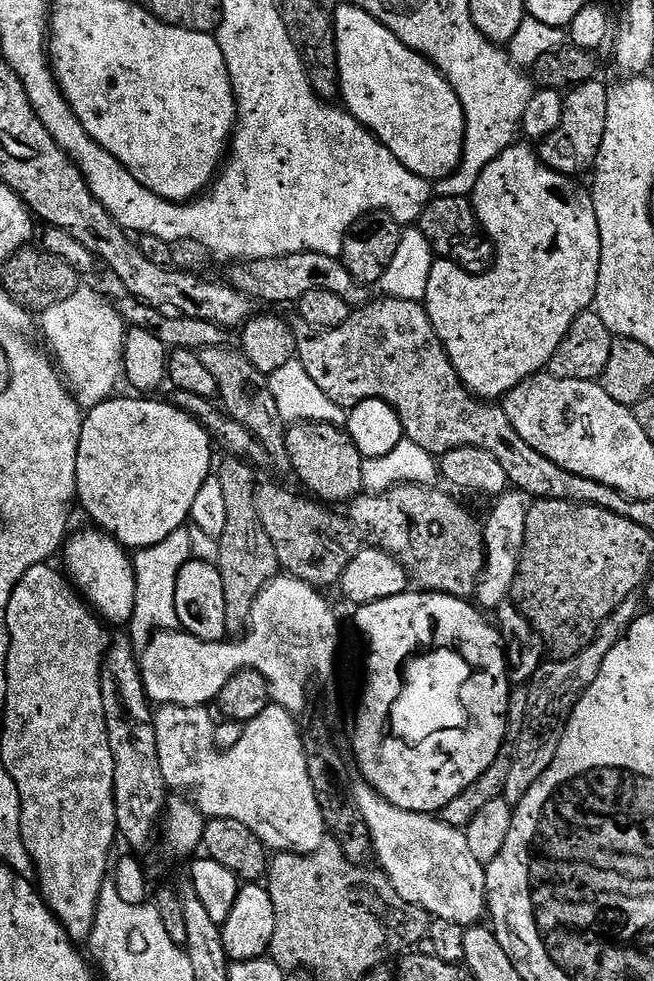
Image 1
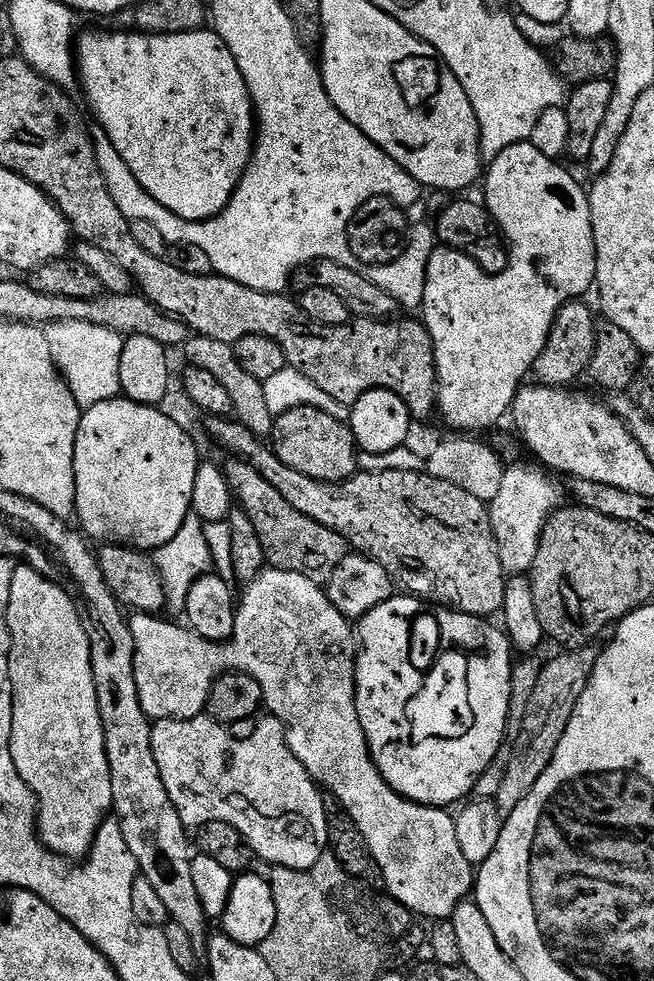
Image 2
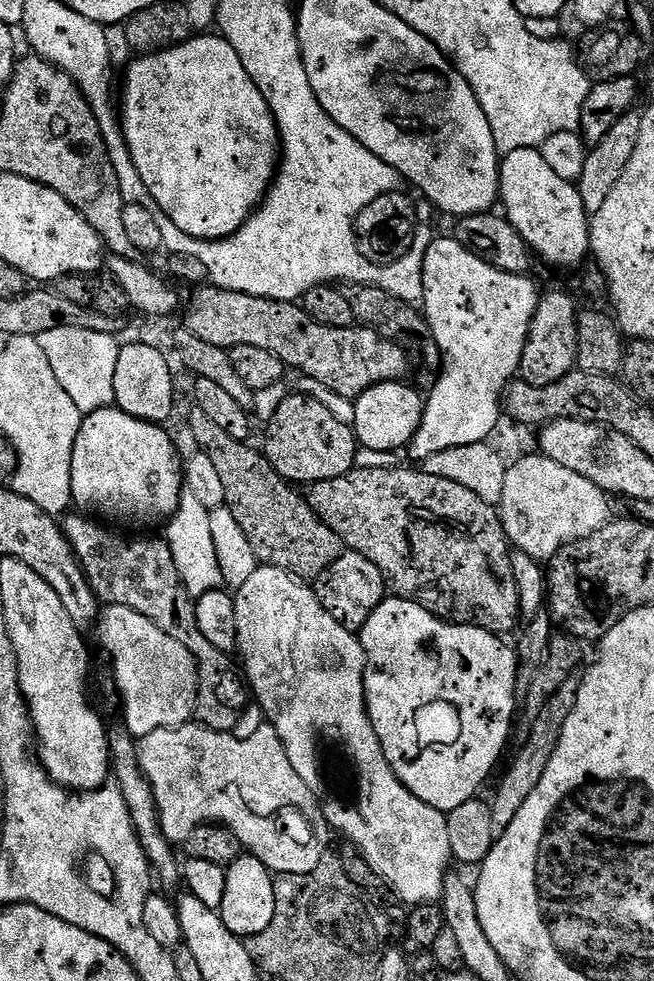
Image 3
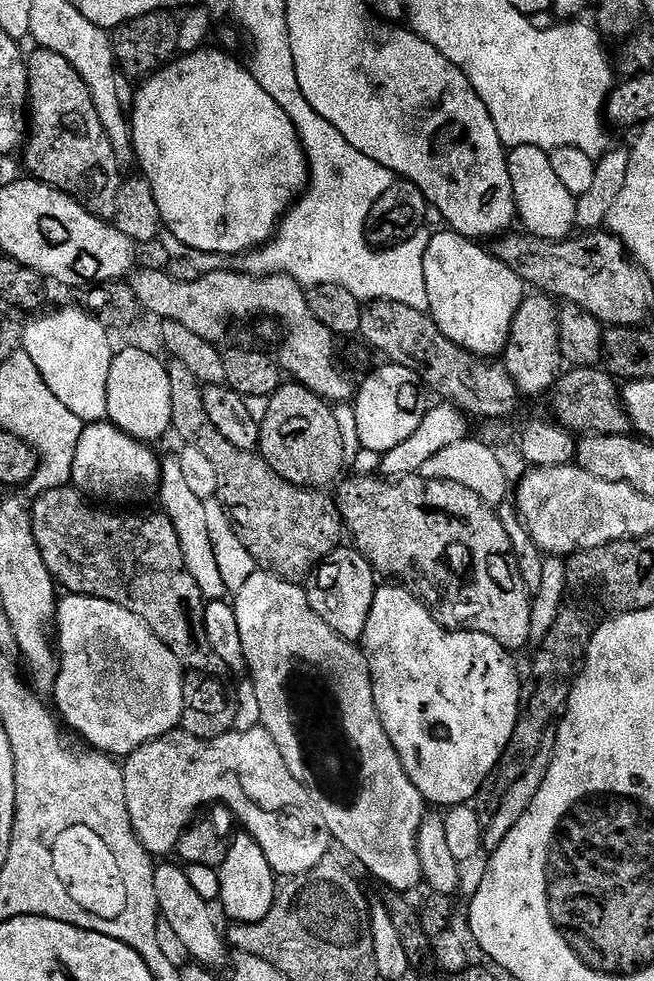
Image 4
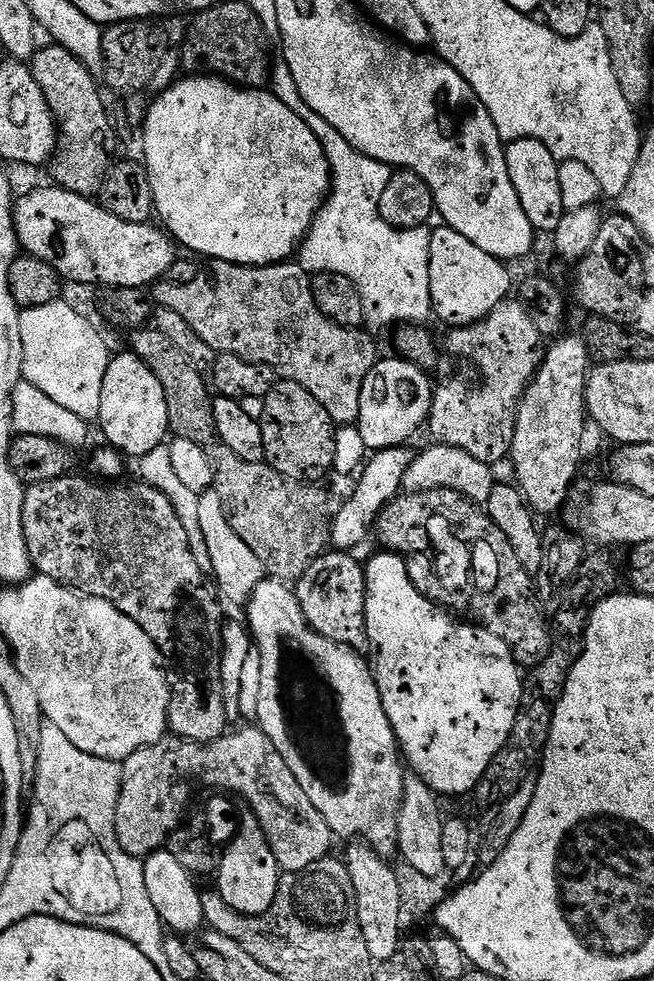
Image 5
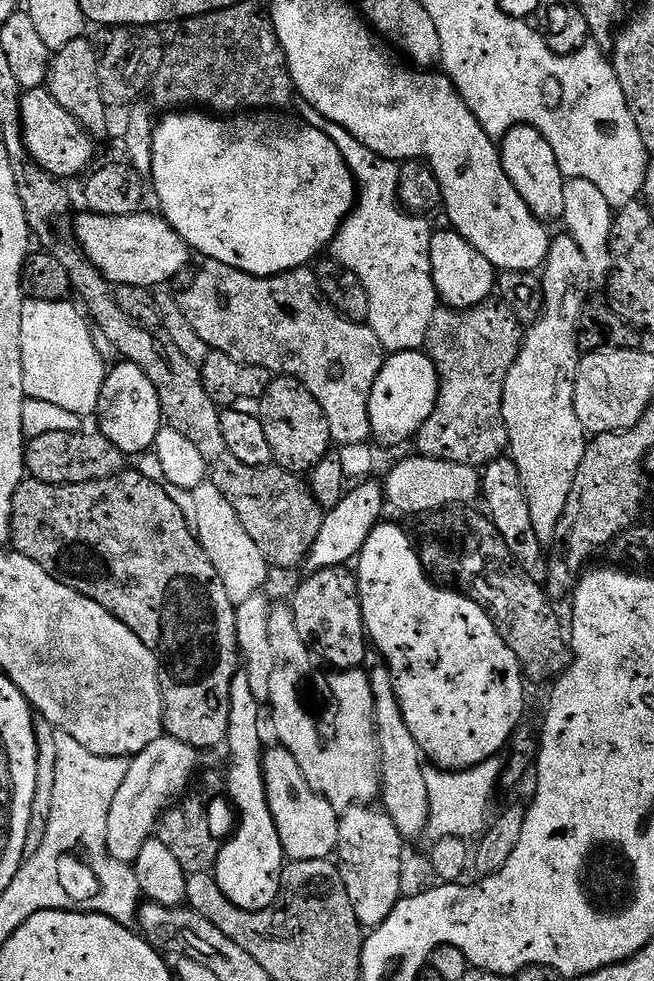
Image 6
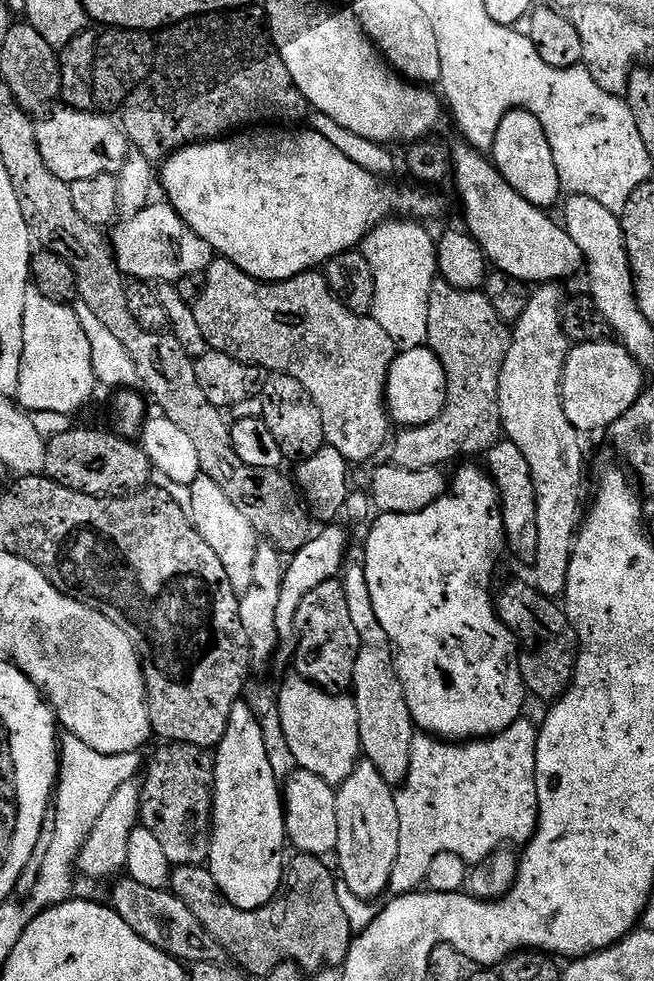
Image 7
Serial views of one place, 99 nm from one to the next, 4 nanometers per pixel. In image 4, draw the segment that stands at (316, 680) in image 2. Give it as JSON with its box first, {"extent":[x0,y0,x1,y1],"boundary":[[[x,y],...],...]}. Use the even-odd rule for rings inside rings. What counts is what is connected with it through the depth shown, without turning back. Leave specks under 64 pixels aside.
{"extent":[54,571,426,894],"boundary":[[[256,571],[246,582],[246,586],[242,586],[242,590],[235,593],[234,607],[242,630],[246,672],[250,677],[250,681],[257,688],[259,709],[261,711],[260,723],[268,731],[270,738],[274,738],[278,750],[282,750],[282,758],[286,758],[286,766],[290,770],[290,774],[294,774],[294,778],[298,778],[300,785],[310,794],[310,802],[314,802],[314,806],[318,806],[318,814],[322,814],[322,822],[326,822],[333,841],[337,845],[341,844],[370,875],[377,876],[385,884],[383,886],[385,889],[401,894],[408,894],[419,889],[422,884],[422,877],[420,875],[416,839],[426,815],[426,801],[424,795],[418,790],[418,786],[414,786],[414,782],[410,782],[410,778],[398,758],[398,750],[394,750],[394,746],[382,726],[374,702],[372,672],[368,669],[367,655],[353,641],[343,640],[337,632],[330,630],[330,626],[326,626],[326,622],[322,622],[322,618],[318,618],[318,614],[314,614],[314,610],[308,601],[308,593],[301,585],[291,584],[289,580],[283,580],[282,577],[276,576],[272,572]],[[68,594],[56,605],[54,628],[58,633],[58,671],[54,689],[54,697],[56,696],[56,706],[54,704],[54,708],[58,713],[59,719],[65,725],[68,723],[88,743],[85,745],[89,749],[103,752],[105,756],[113,758],[127,758],[134,748],[141,748],[142,745],[154,742],[158,738],[167,736],[180,728],[180,720],[184,716],[186,703],[185,669],[182,667],[180,659],[152,633],[150,626],[146,626],[146,622],[142,622],[142,618],[138,618],[134,614],[130,614],[130,610],[126,610],[114,602],[106,602],[102,598]]]}

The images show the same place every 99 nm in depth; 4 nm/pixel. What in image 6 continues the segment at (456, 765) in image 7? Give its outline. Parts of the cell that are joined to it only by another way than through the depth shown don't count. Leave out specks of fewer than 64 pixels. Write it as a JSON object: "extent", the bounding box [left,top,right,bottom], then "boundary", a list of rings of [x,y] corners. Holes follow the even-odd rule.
{"extent":[424,758,502,841],"boundary":[[[493,758],[461,772],[445,772],[442,768],[428,766],[425,767],[424,774],[426,794],[430,796],[427,835],[432,838],[460,836],[467,841],[479,837],[490,823],[488,811],[496,796],[496,783],[499,785],[502,780],[501,761]]]}

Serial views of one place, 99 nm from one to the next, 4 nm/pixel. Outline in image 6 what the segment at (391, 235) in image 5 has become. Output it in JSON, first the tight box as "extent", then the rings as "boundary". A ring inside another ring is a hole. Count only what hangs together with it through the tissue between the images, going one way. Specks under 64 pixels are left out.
{"extent":[299,103,438,353],"boundary":[[[301,103],[299,107],[299,115],[302,119],[310,126],[322,130],[322,134],[326,134],[326,138],[330,138],[330,142],[334,142],[334,146],[338,146],[338,150],[342,150],[342,158],[356,179],[358,203],[352,209],[351,214],[344,219],[343,226],[332,240],[331,259],[354,270],[354,274],[358,274],[358,278],[362,278],[362,282],[366,286],[366,294],[370,298],[370,314],[366,323],[374,330],[374,334],[378,334],[378,342],[382,342],[385,353],[414,352],[423,349],[426,342],[426,330],[430,330],[430,318],[434,318],[438,307],[438,297],[430,266],[433,225],[428,225],[429,221],[423,216],[409,214],[398,200],[400,164],[397,161],[387,160],[374,154],[374,150],[370,150],[370,146],[362,146],[362,142],[358,142],[358,138],[354,138],[354,134],[350,134],[350,130],[330,122],[325,116],[318,114],[318,110],[314,110],[314,106]]]}

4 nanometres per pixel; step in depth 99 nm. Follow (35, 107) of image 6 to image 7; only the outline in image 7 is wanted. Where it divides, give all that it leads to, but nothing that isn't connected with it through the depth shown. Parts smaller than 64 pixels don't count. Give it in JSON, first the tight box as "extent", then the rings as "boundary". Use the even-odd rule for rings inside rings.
{"extent":[36,107,130,185],"boundary":[[[53,107],[43,117],[45,120],[41,119],[36,126],[38,150],[42,150],[42,158],[46,166],[50,166],[50,174],[54,174],[54,178],[62,178],[69,185],[82,178],[98,178],[102,174],[116,176],[130,151],[130,141],[123,127],[108,117],[111,115],[96,110],[80,112],[77,108],[59,107]]]}

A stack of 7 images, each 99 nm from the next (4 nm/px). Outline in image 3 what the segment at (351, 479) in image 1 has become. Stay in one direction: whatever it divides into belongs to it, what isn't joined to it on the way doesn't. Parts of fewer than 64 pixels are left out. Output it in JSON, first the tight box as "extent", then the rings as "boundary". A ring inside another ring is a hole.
{"extent":[262,395,358,486],"boundary":[[[285,395],[282,406],[278,406],[274,418],[266,421],[266,428],[268,433],[264,436],[264,444],[262,443],[264,456],[270,462],[270,466],[274,466],[277,474],[293,486],[307,486],[314,482],[326,482],[330,478],[342,478],[342,474],[357,467],[358,441],[353,425],[334,418],[334,414],[326,410],[326,406],[322,406],[322,402],[318,402],[313,396]]]}

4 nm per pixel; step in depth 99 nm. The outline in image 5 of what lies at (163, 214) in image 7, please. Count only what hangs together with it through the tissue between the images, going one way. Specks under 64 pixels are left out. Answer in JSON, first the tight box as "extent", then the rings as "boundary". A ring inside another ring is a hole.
{"extent":[15,186,178,289],"boundary":[[[59,186],[51,187],[36,188],[33,192],[26,193],[21,200],[19,197],[15,201],[16,236],[27,255],[42,258],[42,262],[50,262],[60,277],[65,281],[73,280],[76,284],[147,289],[167,277],[170,266],[178,259],[177,249],[167,231],[161,230],[152,222],[122,222],[122,218],[114,218],[114,214],[110,214],[110,210],[106,210],[95,199],[79,196]]]}

